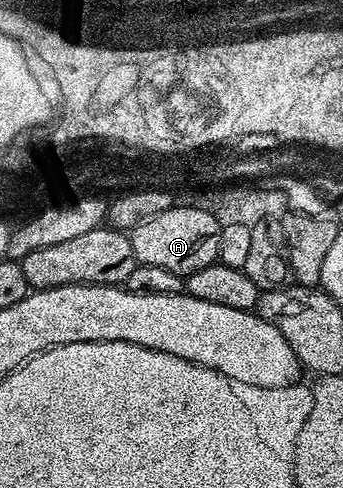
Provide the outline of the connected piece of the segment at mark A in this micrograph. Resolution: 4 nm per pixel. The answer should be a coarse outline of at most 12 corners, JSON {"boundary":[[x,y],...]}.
{"boundary":[[173,206],[130,235],[141,265],[186,278],[217,263],[219,221]]}

